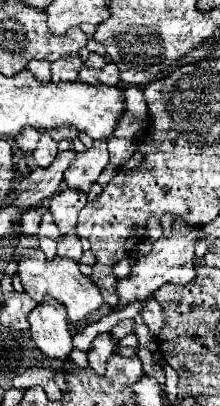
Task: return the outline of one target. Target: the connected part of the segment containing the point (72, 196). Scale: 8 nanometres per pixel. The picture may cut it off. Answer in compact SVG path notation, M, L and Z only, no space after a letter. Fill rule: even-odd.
M62 190L50 198L50 214L62 234L74 232L78 224L78 214L86 204L84 192Z

